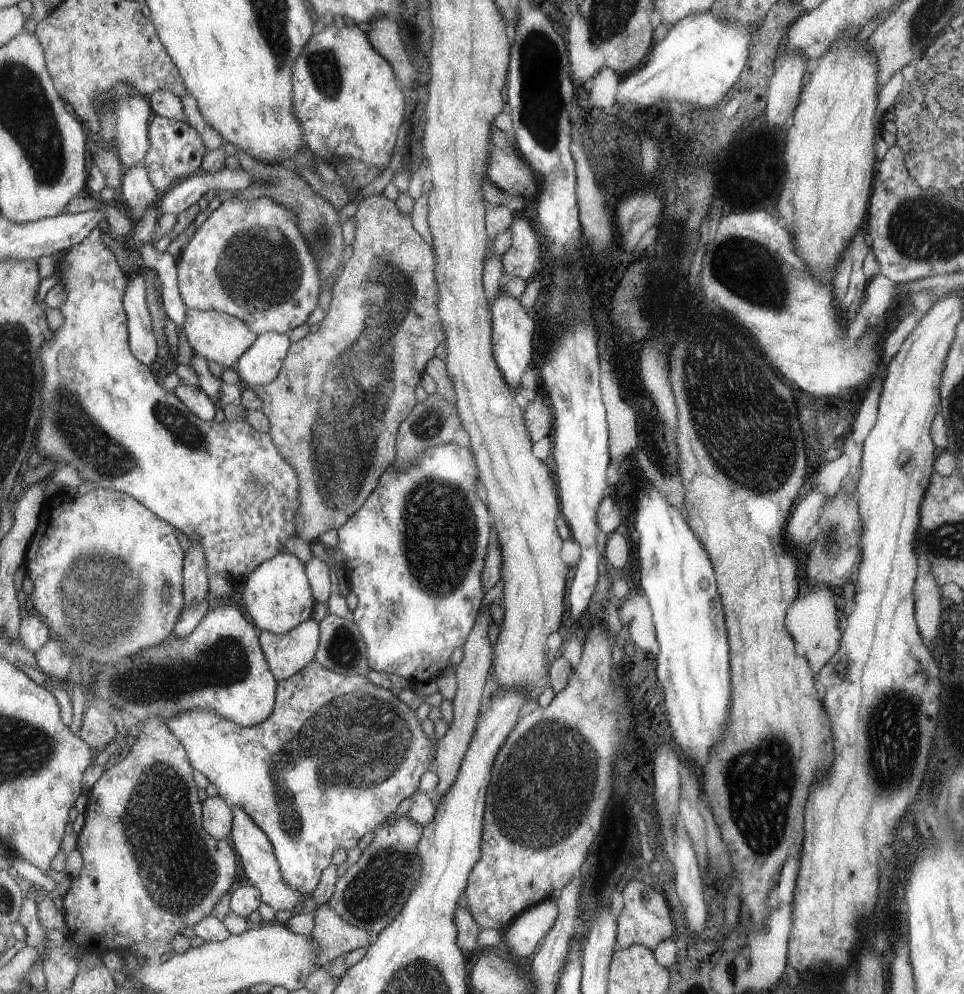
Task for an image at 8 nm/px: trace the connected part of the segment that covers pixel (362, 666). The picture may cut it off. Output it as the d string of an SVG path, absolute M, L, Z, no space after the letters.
M327 614L320 625L320 645L315 660L321 666L349 676L371 672L368 644L350 615Z

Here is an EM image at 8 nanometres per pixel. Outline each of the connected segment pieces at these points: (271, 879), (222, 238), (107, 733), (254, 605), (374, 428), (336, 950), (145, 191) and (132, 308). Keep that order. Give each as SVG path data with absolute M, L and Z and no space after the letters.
M235 807L234 812L234 825L232 826L232 839L234 847L241 855L241 862L244 868L244 874L253 886L259 888L262 892L261 896L263 902L271 906L275 911L277 910L297 910L299 912L303 901L309 897L299 889L294 889L291 885L286 883L284 879L280 860L277 858L276 850L272 840L267 836L267 833L249 816L245 809Z
M267 197L254 201L239 201L231 198L221 202L221 205L213 210L207 220L196 230L191 242L184 248L184 251L176 261L179 292L181 293L185 306L187 306L188 309L197 309L198 311L213 309L239 317L241 320L244 320L249 325L249 328L254 333L257 333L259 337L269 331L289 333L293 328L305 324L307 318L313 314L313 310L315 310L317 306L320 306L319 299L322 293L322 280L315 257L299 225L298 216L291 209L281 206L277 204L276 201Z
M93 701L86 710L85 720L78 735L90 744L95 752L99 752L113 742L117 736L117 728L103 706Z
M280 552L260 564L247 579L240 598L248 615L261 631L281 634L292 631L302 622L311 619L317 602L306 564L288 552Z
M383 193L365 196L359 202L356 218L356 239L353 244L353 254L349 258L341 276L338 278L334 290L333 300L327 315L320 323L318 331L310 331L302 339L292 342L288 358L277 378L262 387L245 386L255 392L262 399L261 410L269 417L271 434L280 453L297 469L300 480L300 501L302 508L298 515L298 532L302 540L309 544L311 540L318 540L321 535L333 529L340 530L373 494L379 486L380 478L385 474L388 466L395 464L397 443L401 423L411 414L417 402L417 386L426 372L428 362L435 356L435 350L441 343L446 342L444 324L439 316L439 285L436 281L436 252L426 238L416 229L411 215L400 211L397 203L385 197Z
M327 902L314 912L314 917L316 925L311 935L320 942L322 948L318 966L356 948L369 947L373 944L373 934L345 920Z
M145 164L127 169L120 190L134 222L143 218L143 214L147 212L149 206L158 208L161 193L153 184Z
M131 274L129 278L124 303L128 314L131 349L143 364L155 366L160 354L148 303L146 278L141 274Z

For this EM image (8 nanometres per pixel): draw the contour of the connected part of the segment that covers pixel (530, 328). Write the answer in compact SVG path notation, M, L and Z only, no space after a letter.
M501 291L496 301L492 305L492 316L494 326L494 353L497 364L504 374L505 380L510 387L517 392L516 387L521 386L523 374L527 368L531 368L533 362L532 344L535 339L537 324L530 316L530 312L525 310L519 297L509 296L507 292Z

